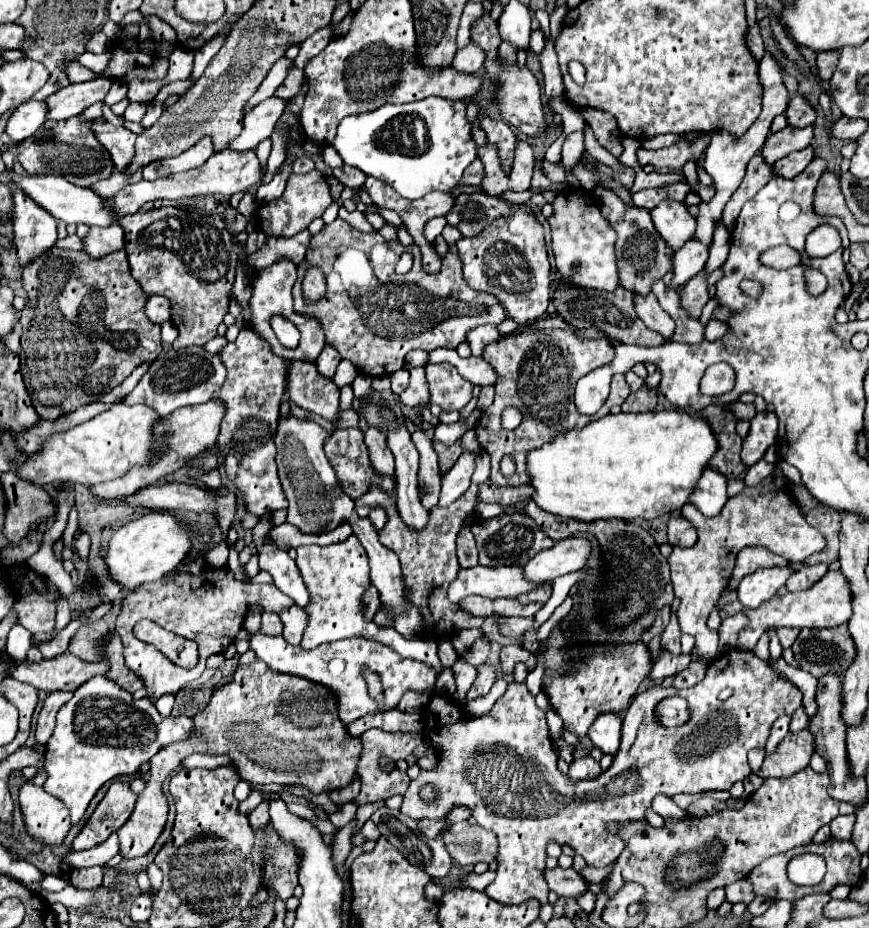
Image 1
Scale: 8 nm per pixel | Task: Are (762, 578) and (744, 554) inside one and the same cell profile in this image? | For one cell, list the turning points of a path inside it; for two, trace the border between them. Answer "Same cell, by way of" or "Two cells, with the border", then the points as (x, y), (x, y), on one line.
Two cells, with the border (736, 590), (741, 579), (745, 575), (754, 573), (757, 569), (788, 566)

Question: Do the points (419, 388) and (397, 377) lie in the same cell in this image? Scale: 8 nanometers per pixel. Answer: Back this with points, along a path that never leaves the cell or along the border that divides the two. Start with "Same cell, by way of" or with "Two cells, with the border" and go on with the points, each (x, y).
Two cells, with the border (398, 396), (407, 388), (410, 379), (409, 368)

